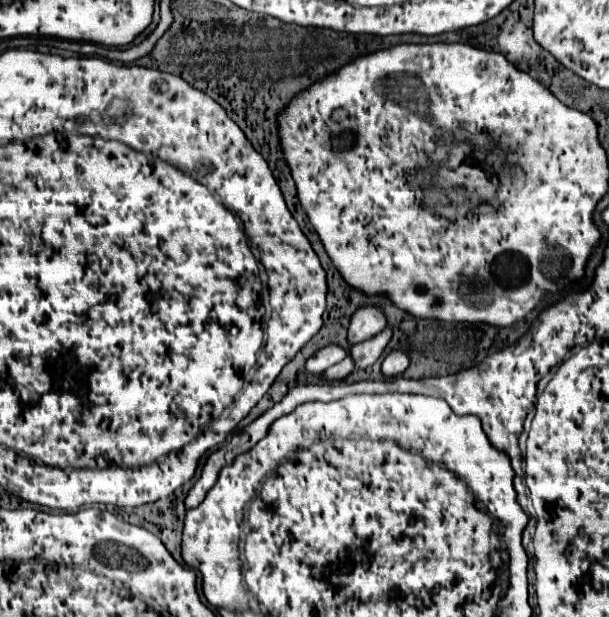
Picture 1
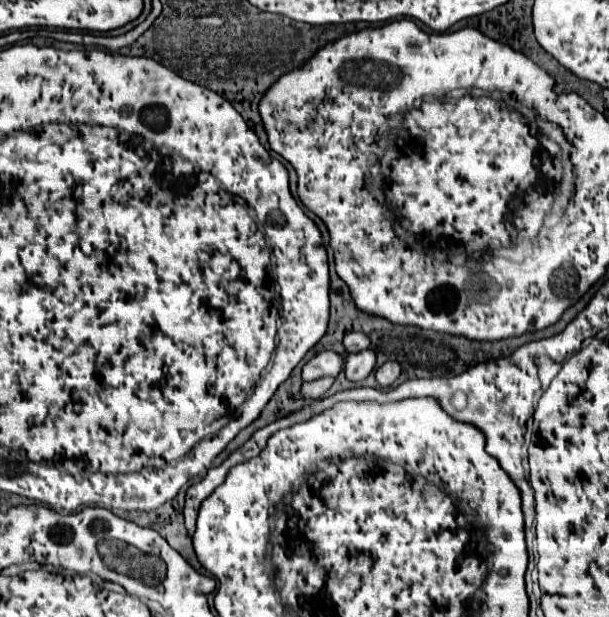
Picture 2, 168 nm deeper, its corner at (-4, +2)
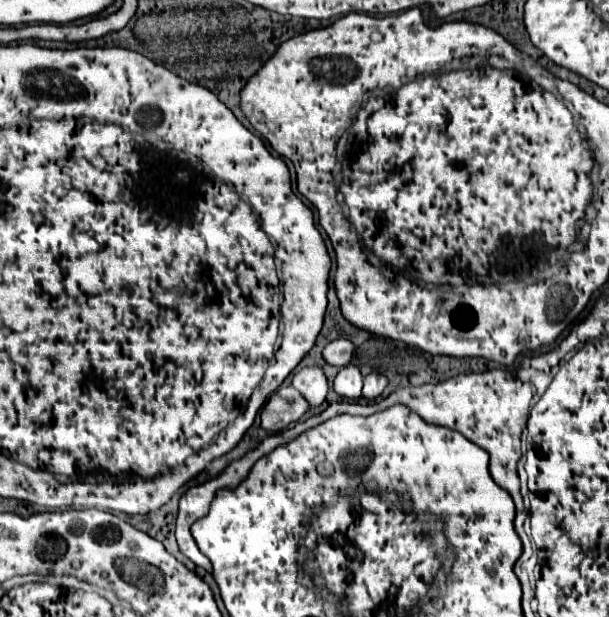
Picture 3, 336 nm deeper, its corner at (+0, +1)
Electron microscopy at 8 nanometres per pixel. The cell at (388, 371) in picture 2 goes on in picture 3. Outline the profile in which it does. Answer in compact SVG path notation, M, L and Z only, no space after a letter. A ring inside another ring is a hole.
M370 372L366 378L364 378L364 388L362 388L362 398L366 398L366 400L376 400L380 394L382 394L382 390L386 388L386 378L382 376L382 374L378 374L378 372Z

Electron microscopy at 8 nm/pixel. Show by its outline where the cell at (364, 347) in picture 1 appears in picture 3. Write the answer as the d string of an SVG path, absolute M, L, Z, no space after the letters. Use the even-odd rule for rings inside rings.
M344 366L334 380L334 392L346 400L358 400L362 392L360 370L356 366Z

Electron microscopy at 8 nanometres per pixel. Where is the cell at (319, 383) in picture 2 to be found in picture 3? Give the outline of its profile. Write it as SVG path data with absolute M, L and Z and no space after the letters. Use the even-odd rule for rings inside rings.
M292 386L278 388L262 410L262 428L266 432L282 432L308 412L308 402Z

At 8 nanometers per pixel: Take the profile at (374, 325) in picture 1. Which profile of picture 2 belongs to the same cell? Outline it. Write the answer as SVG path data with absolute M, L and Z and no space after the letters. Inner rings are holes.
M348 333L344 337L344 347L346 347L346 353L358 353L362 349L366 349L370 345L370 339L366 333Z

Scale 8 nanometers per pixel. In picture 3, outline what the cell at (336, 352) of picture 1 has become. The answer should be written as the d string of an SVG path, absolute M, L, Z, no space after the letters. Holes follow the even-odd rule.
M302 368L298 374L294 374L292 386L308 400L310 408L320 406L328 392L328 382L320 368Z

